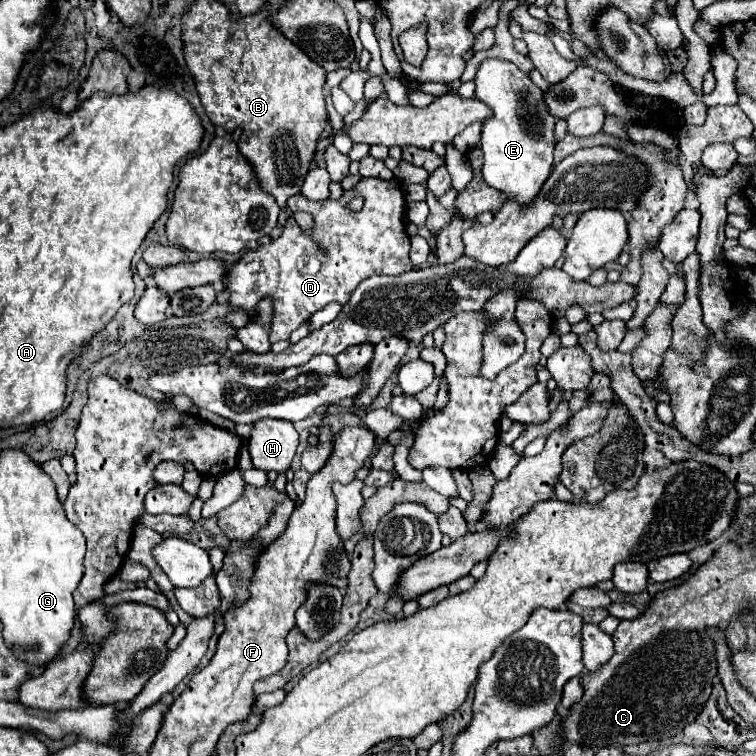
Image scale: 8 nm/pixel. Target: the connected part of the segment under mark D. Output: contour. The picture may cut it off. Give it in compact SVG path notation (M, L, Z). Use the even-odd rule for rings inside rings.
M360 179L360 183L354 189L344 191L338 201L316 203L302 195L296 195L296 197L288 199L288 207L290 207L290 211L312 213L314 227L302 229L294 217L288 217L282 235L266 245L258 245L258 249L244 253L244 257L234 267L228 269L226 281L224 281L226 291L230 291L230 299L228 299L230 309L232 311L242 309L248 315L248 319L254 319L256 305L258 305L258 301L262 301L262 297L270 297L274 301L272 303L274 317L270 323L270 343L276 343L280 339L290 339L292 331L296 331L302 323L306 323L316 311L324 309L328 303L336 301L336 303L344 305L362 279L366 279L370 275L400 275L400 273L406 273L412 269L412 261L408 255L410 237L406 233L406 221L404 221L406 201L404 201L402 185L398 181L394 181L394 179L390 179L390 181ZM352 197L364 199L364 207L360 211L348 209L348 203Z

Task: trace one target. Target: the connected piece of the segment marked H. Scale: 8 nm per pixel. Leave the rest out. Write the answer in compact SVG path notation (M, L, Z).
M256 421L248 449L256 469L266 473L286 473L298 447L298 433L290 421Z

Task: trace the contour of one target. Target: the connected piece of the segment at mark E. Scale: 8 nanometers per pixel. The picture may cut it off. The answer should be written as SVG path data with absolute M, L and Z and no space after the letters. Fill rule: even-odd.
M486 59L480 65L474 83L476 99L494 111L494 117L484 121L482 127L482 177L490 187L504 193L508 201L528 207L534 203L534 197L538 197L538 191L552 173L554 117L544 105L542 89L536 87L516 65L498 59Z

